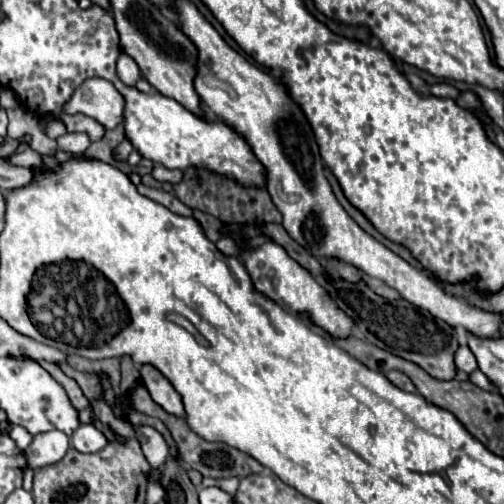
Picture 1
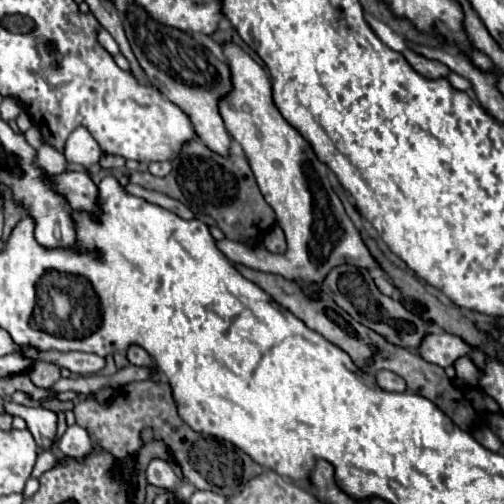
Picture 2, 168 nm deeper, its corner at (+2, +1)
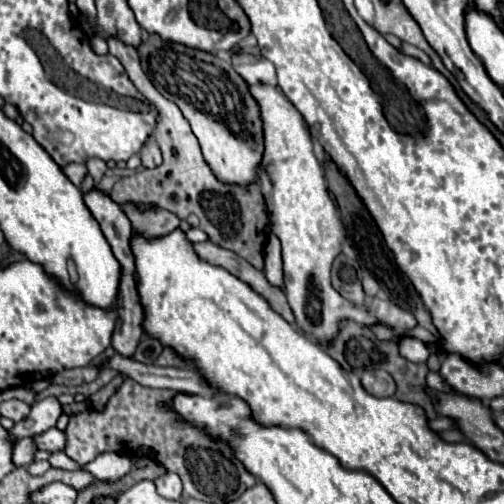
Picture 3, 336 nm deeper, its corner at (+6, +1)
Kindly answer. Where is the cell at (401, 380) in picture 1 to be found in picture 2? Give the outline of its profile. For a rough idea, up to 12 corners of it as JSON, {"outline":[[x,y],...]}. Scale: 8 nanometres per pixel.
{"outline":[[390,370],[376,372],[378,386],[406,392],[406,382]]}

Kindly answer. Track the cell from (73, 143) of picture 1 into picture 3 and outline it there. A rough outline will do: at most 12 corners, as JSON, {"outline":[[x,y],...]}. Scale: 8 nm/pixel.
{"outline":[[88,160],[88,174],[94,178],[94,184],[106,172],[104,160]]}

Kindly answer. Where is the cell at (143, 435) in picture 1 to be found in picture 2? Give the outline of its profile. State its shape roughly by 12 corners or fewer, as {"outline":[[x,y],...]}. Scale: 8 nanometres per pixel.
{"outline":[[152,458],[146,484],[174,488],[178,478],[166,460]]}

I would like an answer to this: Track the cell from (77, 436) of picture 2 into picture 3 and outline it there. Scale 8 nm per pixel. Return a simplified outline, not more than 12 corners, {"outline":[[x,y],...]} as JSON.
{"outline":[[50,428],[32,436],[38,450],[64,450],[66,434]]}

